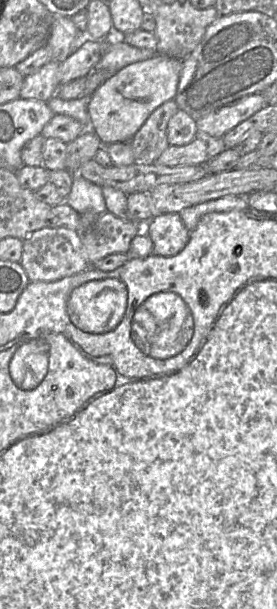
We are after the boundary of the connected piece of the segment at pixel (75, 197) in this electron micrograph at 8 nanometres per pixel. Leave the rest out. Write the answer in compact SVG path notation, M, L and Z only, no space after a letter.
M78 174L74 175L72 188L65 202L80 214L90 210L101 215L107 211L102 187Z

